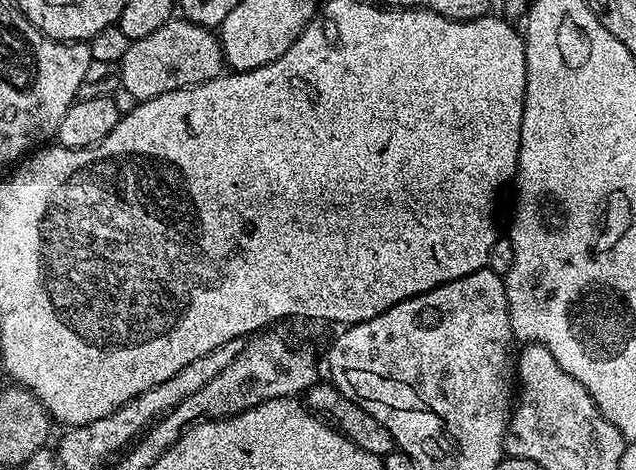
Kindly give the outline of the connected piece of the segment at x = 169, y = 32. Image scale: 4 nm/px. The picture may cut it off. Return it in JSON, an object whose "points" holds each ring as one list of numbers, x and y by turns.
{"points":[[174,19,163,23,163,27,159,27,159,31,154,31,152,35,130,41,119,68,121,88,135,95,140,103,155,99,167,91,179,91,207,83,226,72,227,66,220,36,214,30,184,19]]}

